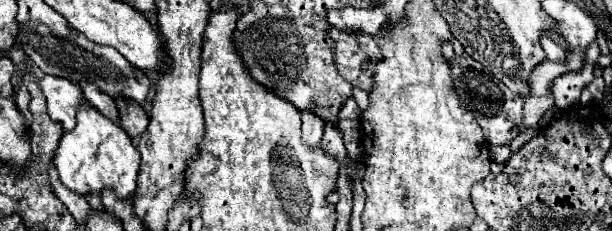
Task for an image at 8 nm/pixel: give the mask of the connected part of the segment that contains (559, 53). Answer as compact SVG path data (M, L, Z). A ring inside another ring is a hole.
M542 38L542 48L548 54L548 60L554 60L554 62L564 62L564 58L568 54L568 50L556 46L550 38Z

